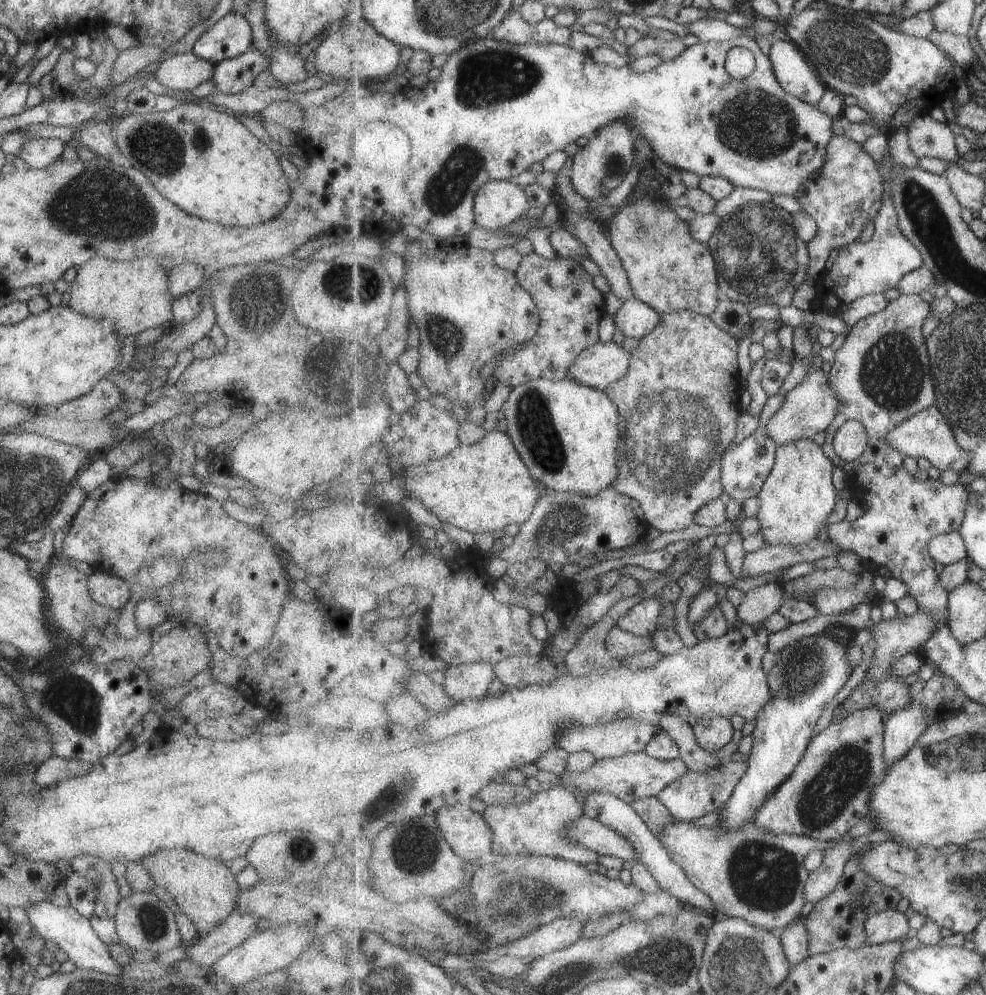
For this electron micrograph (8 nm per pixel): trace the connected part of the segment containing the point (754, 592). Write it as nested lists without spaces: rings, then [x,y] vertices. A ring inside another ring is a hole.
[[[766,583],[750,590],[738,608],[738,618],[746,624],[764,624],[778,612],[787,596],[780,583]]]

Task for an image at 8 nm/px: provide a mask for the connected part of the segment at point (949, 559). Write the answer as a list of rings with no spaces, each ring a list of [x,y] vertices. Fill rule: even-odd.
[[[960,531],[934,537],[931,540],[931,553],[944,566],[970,558],[966,539]]]

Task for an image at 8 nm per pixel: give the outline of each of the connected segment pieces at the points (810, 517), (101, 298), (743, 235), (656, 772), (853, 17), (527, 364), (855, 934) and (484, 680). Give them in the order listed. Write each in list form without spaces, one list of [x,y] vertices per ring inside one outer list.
[[[802,439],[791,442],[789,445],[779,445],[777,463],[772,474],[763,486],[763,492],[759,494],[758,501],[760,512],[758,517],[763,524],[761,532],[770,545],[806,545],[811,540],[821,538],[831,514],[835,512],[838,504],[838,489],[834,486],[834,462],[826,454],[824,446],[813,439]]]
[[[151,256],[133,261],[100,257],[87,260],[77,267],[77,277],[70,284],[72,295],[69,306],[95,319],[113,320],[122,340],[148,328],[173,325],[175,298],[169,291],[168,270],[157,260]]]
[[[750,202],[722,219],[709,244],[719,262],[719,286],[724,296],[754,306],[758,303],[784,308],[794,304],[794,296],[809,278],[811,252],[809,242],[799,233],[795,214],[776,206],[774,202]]]
[[[644,751],[598,760],[586,772],[568,771],[564,776],[560,776],[550,771],[540,770],[535,777],[528,778],[525,783],[530,785],[538,794],[549,791],[554,787],[564,787],[583,796],[588,796],[588,794],[592,793],[612,793],[620,797],[624,802],[633,805],[636,801],[646,797],[658,797],[667,786],[670,786],[675,780],[682,778],[688,771],[690,771],[689,766],[682,758],[663,761],[650,756]]]
[[[829,6],[824,10],[808,7],[799,13],[793,12],[784,23],[788,35],[817,67],[828,86],[845,96],[856,96],[861,108],[870,114],[869,121],[864,123],[850,122],[845,116],[838,118],[835,122],[835,136],[846,135],[864,144],[870,140],[870,136],[892,134],[900,126],[908,122],[911,124],[918,115],[930,114],[938,106],[947,106],[954,98],[957,85],[952,58],[948,58],[947,52],[929,38],[906,34],[874,20],[869,13],[854,12],[844,7]]]
[[[534,252],[525,257],[517,273],[520,282],[535,296],[542,310],[543,322],[539,333],[526,343],[524,349],[498,362],[494,376],[497,381],[506,380],[514,389],[542,377],[564,380],[568,378],[577,356],[602,340],[600,324],[608,314],[607,296],[594,284],[596,278],[580,261],[562,255],[547,260]]]
[[[865,844],[859,852],[854,854],[846,867],[842,882],[840,886],[830,895],[827,896],[822,902],[819,902],[815,909],[806,916],[807,927],[809,928],[809,937],[811,942],[811,956],[820,953],[829,953],[837,951],[838,949],[853,948],[858,949],[869,942],[869,934],[867,933],[867,922],[872,917],[880,914],[881,912],[890,910],[898,910],[898,904],[902,902],[903,892],[896,887],[888,886],[882,881],[874,878],[868,874],[864,867],[861,865],[863,856],[874,846],[874,844]]]
[[[485,659],[449,666],[445,673],[447,693],[458,703],[485,697],[490,692],[492,682],[498,677],[495,664]]]

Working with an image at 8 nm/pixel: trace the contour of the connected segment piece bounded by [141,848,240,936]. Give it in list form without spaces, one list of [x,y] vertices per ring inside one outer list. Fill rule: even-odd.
[[[160,849],[141,858],[151,879],[164,887],[199,930],[199,936],[211,933],[237,905],[240,892],[236,877],[222,861],[205,857],[190,849]]]

